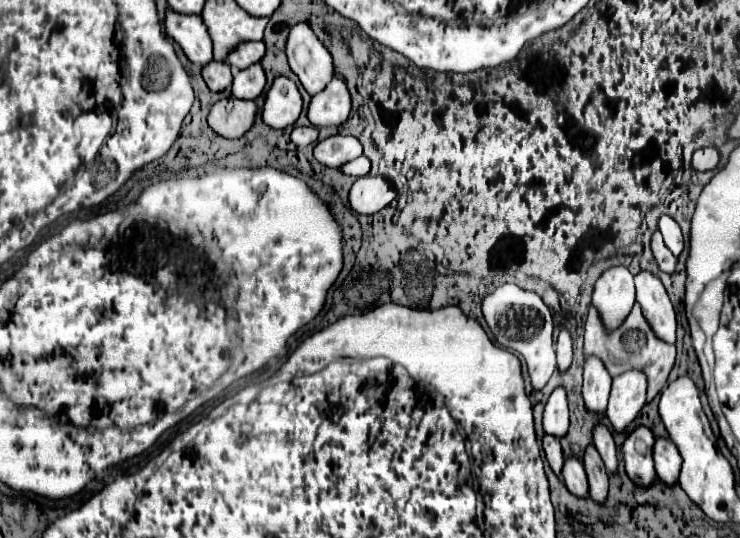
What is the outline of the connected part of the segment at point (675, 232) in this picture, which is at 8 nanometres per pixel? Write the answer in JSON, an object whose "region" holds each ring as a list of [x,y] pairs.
{"region":[[[662,216],[658,226],[664,236],[664,244],[672,250],[674,256],[680,256],[684,250],[684,238],[682,238],[682,232],[680,232],[680,226],[676,224],[676,220],[672,220],[670,216]]]}

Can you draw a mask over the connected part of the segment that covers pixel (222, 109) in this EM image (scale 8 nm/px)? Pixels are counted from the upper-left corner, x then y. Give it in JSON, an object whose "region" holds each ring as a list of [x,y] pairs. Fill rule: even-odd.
{"region":[[[230,96],[212,106],[208,114],[208,124],[216,134],[224,138],[240,138],[252,128],[256,112],[258,106],[254,102]]]}

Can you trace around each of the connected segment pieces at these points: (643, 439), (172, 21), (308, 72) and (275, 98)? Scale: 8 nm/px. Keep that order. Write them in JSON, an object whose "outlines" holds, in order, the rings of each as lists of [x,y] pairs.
{"outlines":[[[[638,426],[624,442],[622,454],[624,454],[624,468],[630,480],[638,486],[650,486],[658,478],[654,472],[654,460],[652,460],[652,450],[654,450],[654,434]]],[[[166,14],[166,32],[182,48],[184,56],[198,66],[206,66],[212,60],[212,40],[200,16]]],[[[296,24],[290,30],[286,54],[292,72],[310,96],[322,92],[334,78],[332,56],[308,24]]],[[[284,76],[276,78],[270,86],[262,110],[262,120],[272,128],[292,126],[302,112],[302,96],[296,84]]]]}

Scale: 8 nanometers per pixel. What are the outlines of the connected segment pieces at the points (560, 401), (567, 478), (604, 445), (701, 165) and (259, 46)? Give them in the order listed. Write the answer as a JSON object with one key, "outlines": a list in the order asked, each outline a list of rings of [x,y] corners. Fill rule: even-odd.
{"outlines":[[[[560,386],[550,394],[548,404],[544,408],[544,432],[560,440],[566,436],[568,426],[570,426],[568,400],[566,400],[566,390]]],[[[568,458],[562,470],[564,476],[564,484],[566,488],[578,496],[578,498],[588,498],[588,480],[586,480],[586,472],[584,466],[576,460],[576,458]]],[[[602,424],[594,428],[594,446],[600,452],[600,456],[602,456],[604,464],[606,464],[606,470],[610,474],[618,472],[618,450],[616,450],[616,444],[612,440],[612,434]]],[[[700,148],[692,156],[694,170],[714,170],[720,164],[720,152],[716,148]]],[[[246,42],[246,44],[240,44],[234,52],[230,52],[226,62],[234,68],[244,70],[244,68],[260,62],[264,58],[264,54],[266,54],[264,42]]]]}

